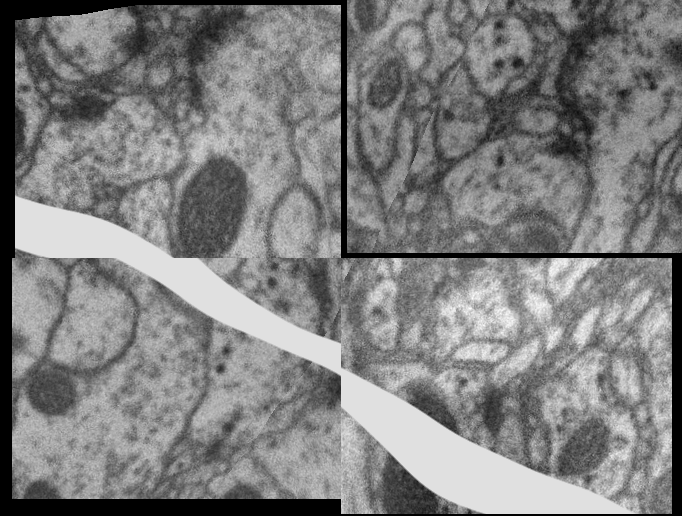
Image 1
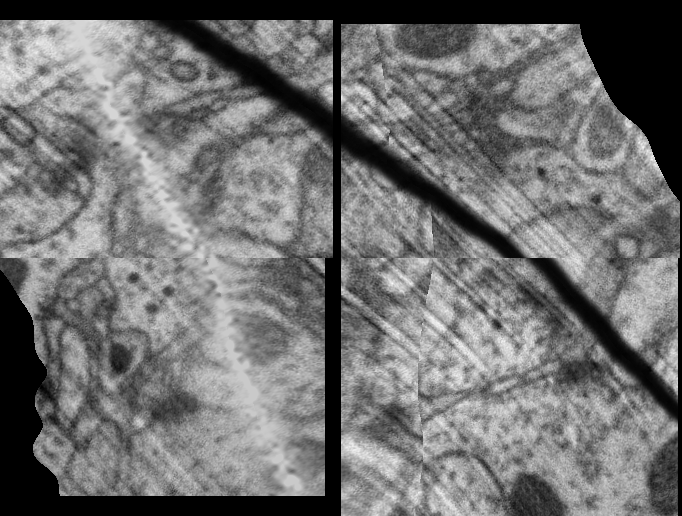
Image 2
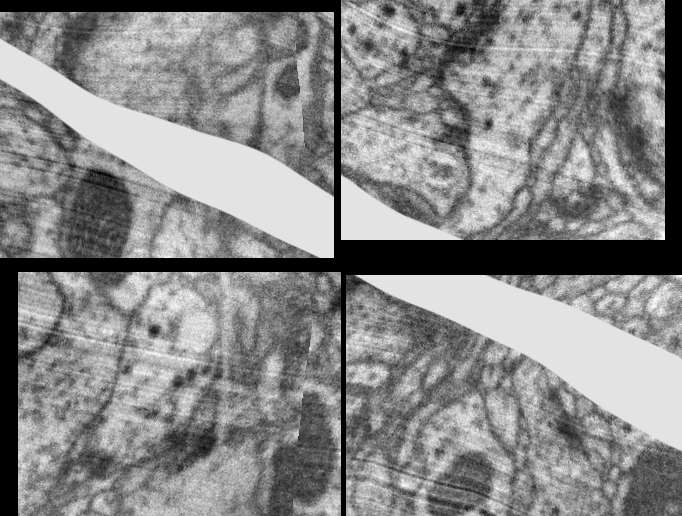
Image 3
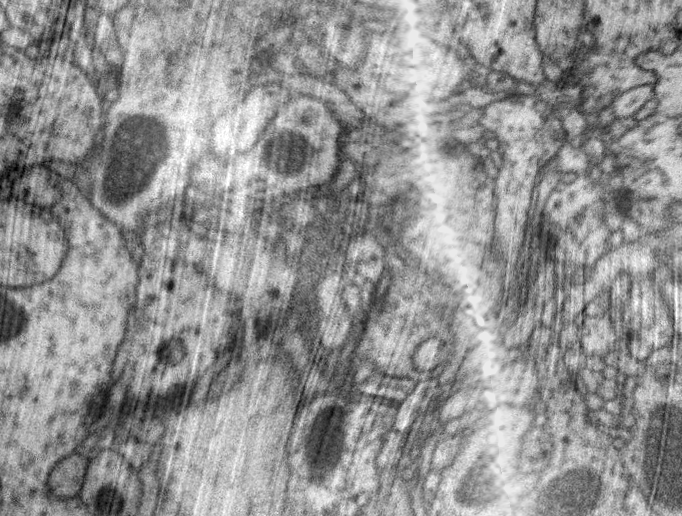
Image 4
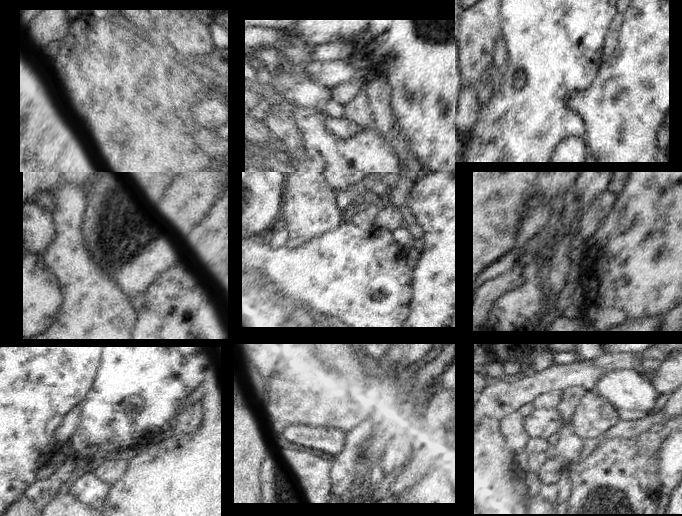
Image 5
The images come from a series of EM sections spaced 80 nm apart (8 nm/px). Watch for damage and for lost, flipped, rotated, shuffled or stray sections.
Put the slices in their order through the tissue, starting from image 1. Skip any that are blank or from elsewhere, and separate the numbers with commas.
1, 3, 5, 4, 2

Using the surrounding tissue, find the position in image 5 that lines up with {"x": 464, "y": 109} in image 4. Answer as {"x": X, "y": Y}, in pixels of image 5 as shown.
{"x": 397, "y": 183}

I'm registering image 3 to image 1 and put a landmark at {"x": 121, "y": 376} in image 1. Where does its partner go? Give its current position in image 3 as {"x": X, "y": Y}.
{"x": 30, "y": 376}

